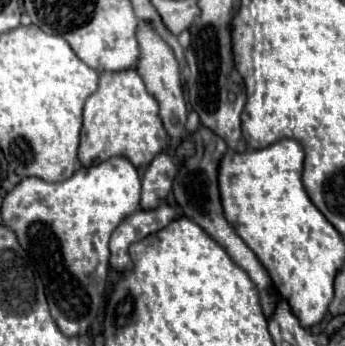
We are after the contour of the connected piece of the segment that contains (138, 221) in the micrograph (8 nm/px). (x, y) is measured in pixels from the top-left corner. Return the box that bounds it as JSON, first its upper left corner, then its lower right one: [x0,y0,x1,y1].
[109,205,181,271]

